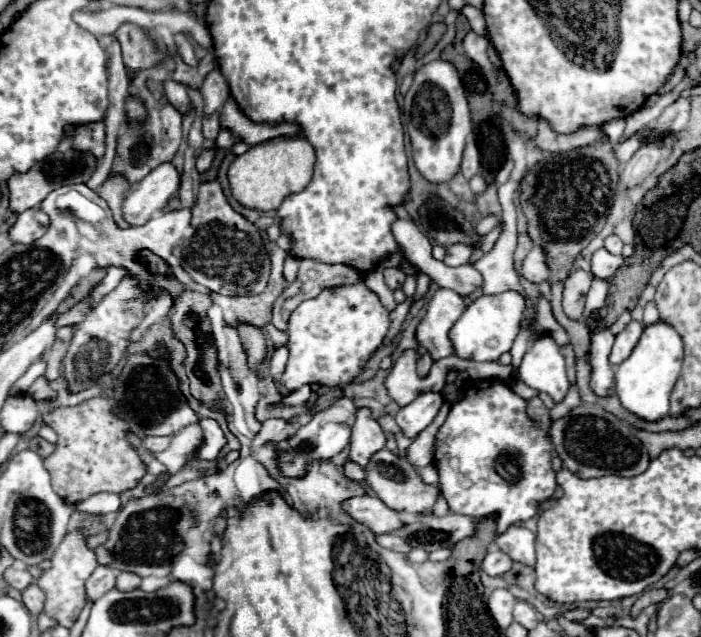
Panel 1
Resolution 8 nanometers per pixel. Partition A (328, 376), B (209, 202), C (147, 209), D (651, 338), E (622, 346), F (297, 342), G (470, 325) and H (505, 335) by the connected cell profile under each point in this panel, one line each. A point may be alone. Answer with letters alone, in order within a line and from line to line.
A F
B
C
D
E
G H

